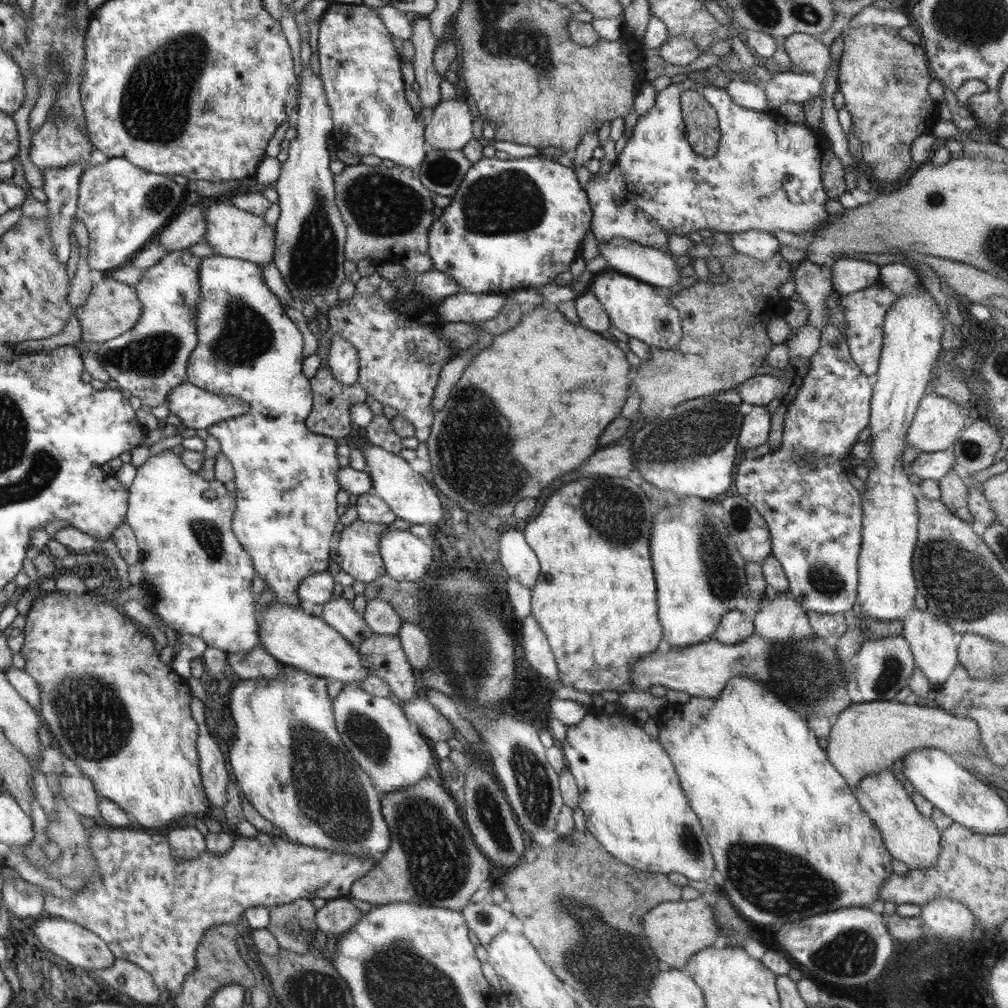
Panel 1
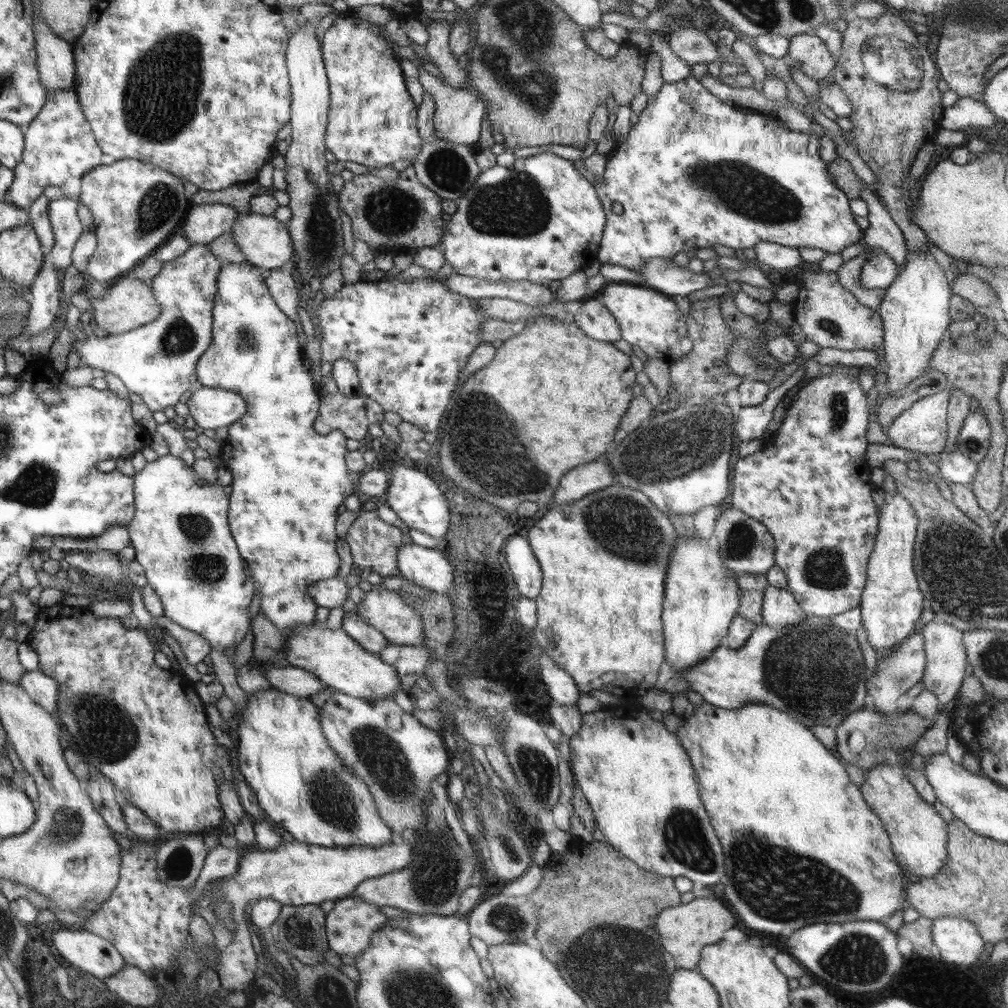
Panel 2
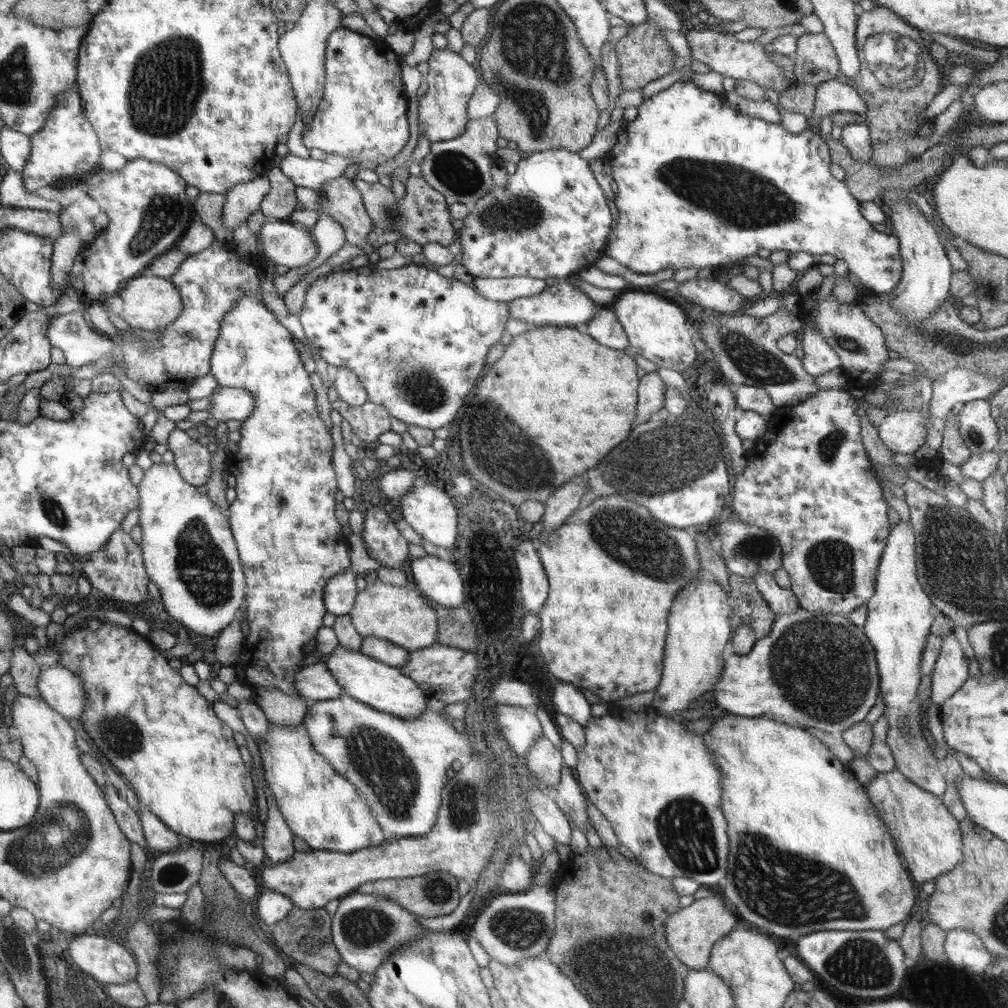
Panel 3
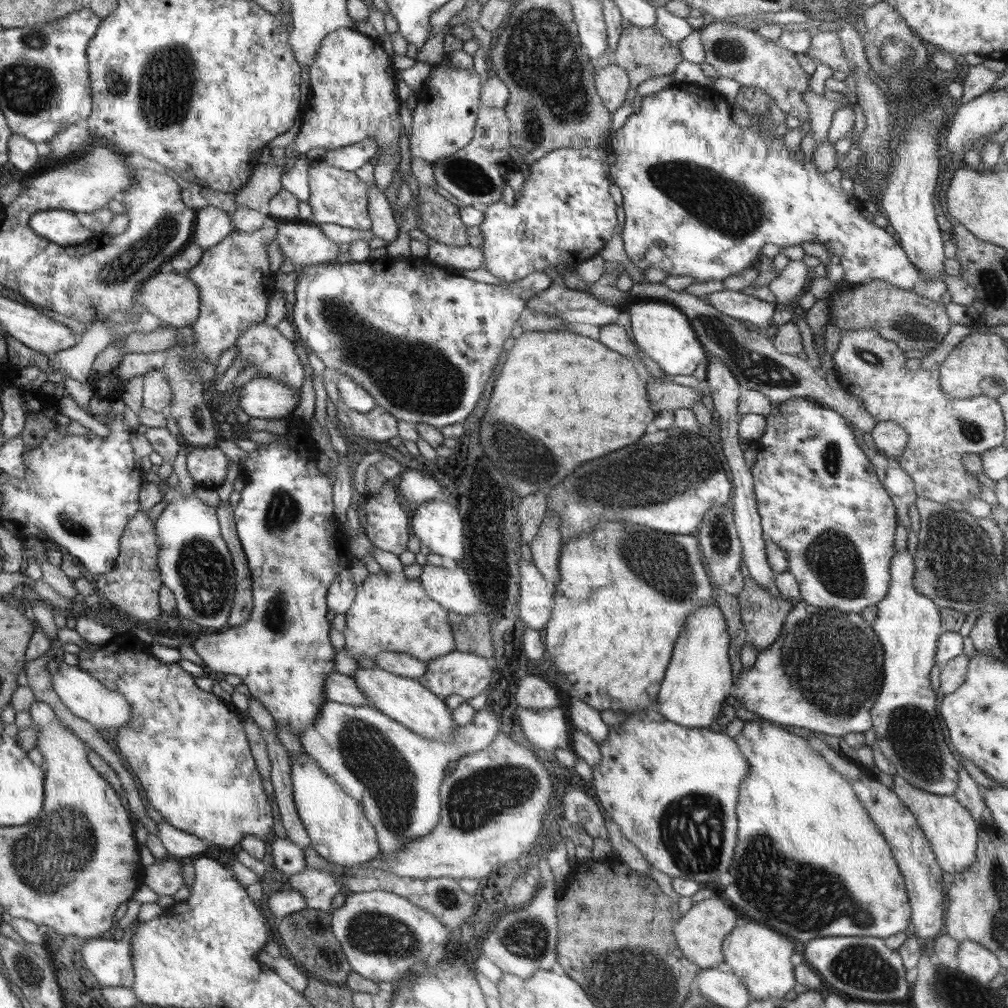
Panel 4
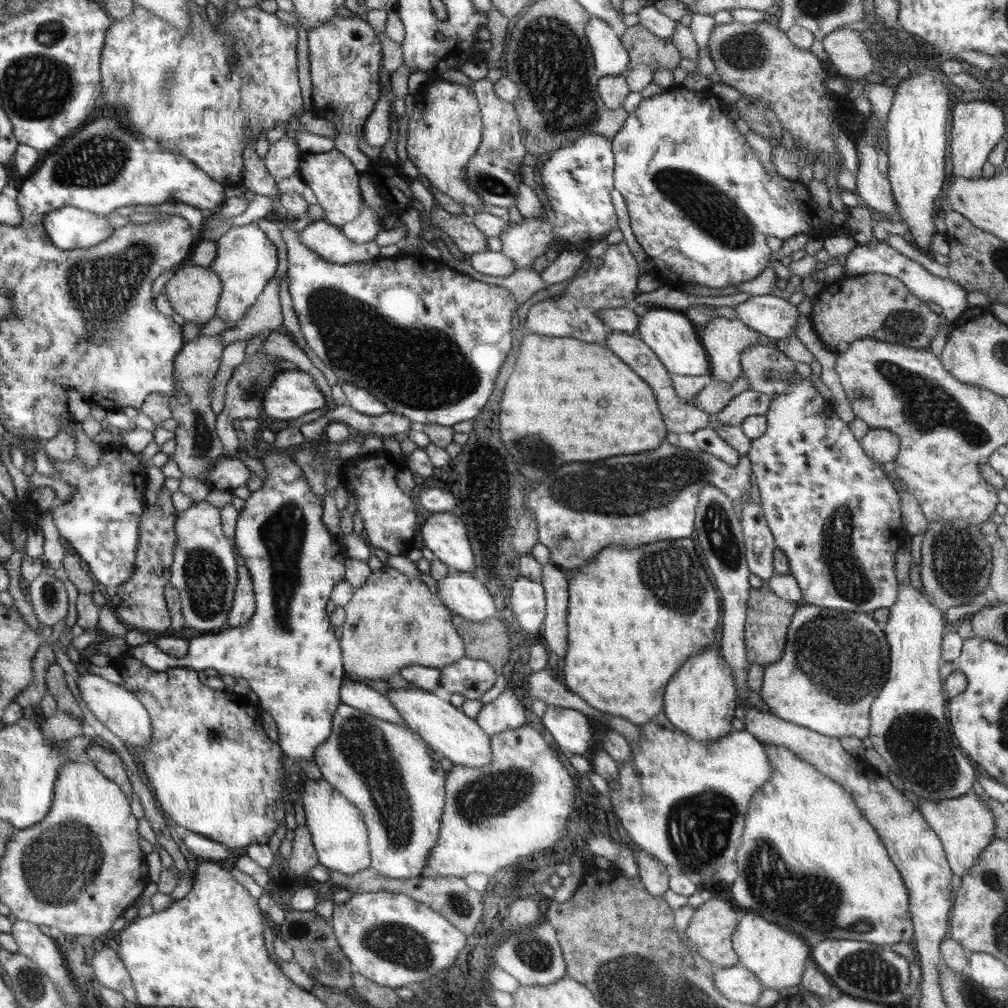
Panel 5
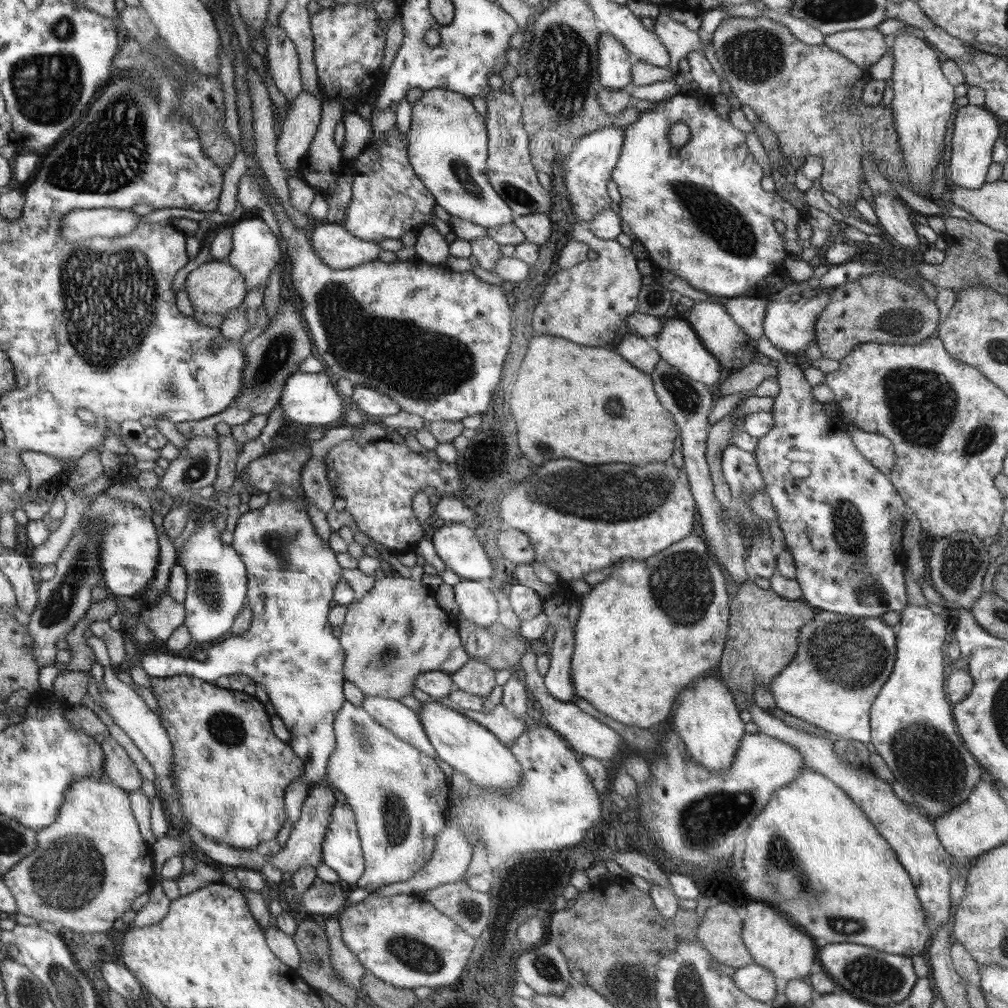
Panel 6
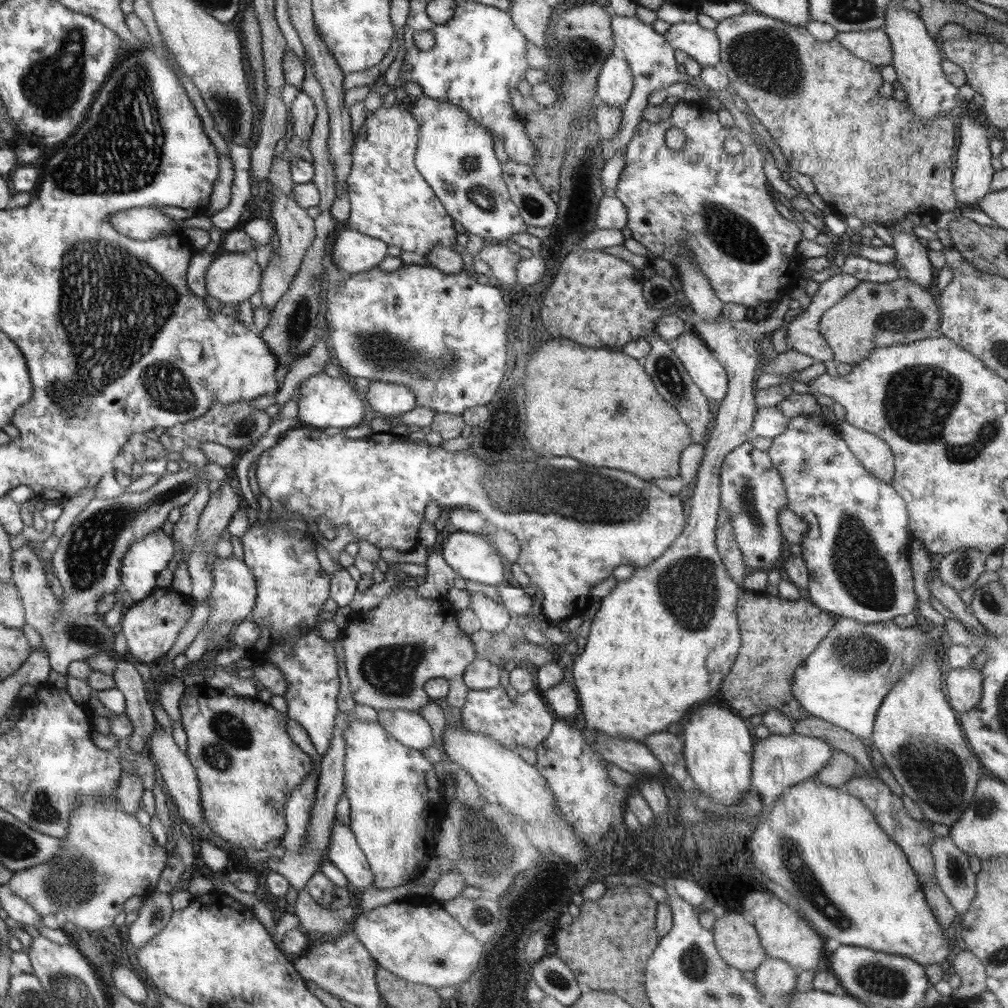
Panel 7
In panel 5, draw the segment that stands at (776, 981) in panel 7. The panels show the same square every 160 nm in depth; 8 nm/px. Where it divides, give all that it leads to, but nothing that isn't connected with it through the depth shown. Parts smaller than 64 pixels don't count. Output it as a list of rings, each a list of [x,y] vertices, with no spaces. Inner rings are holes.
[[[744,966],[719,967],[714,970],[712,977],[714,986],[720,994],[723,994],[734,1002],[741,1002],[742,1004],[756,1005],[758,1000],[760,1000],[760,993],[766,989],[765,986],[762,986],[759,978]]]

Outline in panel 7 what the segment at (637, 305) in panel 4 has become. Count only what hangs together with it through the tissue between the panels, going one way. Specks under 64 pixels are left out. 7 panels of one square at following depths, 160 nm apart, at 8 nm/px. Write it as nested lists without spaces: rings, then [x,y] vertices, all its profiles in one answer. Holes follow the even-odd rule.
[[[686,330],[675,338],[672,347],[709,402],[719,404],[728,392],[727,371],[706,343],[694,331]]]

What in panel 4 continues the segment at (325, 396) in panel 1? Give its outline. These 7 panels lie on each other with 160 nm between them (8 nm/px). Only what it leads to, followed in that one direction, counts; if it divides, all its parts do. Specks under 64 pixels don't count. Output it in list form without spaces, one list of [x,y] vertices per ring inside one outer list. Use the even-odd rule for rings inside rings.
[[[378,404],[367,413],[348,409],[346,414],[350,417],[352,429],[362,438],[386,442],[399,435],[398,419]]]

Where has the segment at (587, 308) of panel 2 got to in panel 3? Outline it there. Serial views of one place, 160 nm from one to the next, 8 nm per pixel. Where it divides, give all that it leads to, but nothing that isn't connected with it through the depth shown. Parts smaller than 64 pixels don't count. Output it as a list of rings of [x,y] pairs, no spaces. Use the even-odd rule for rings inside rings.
[[[608,306],[600,309],[588,322],[588,334],[604,346],[614,350],[627,348],[629,340],[615,312]]]

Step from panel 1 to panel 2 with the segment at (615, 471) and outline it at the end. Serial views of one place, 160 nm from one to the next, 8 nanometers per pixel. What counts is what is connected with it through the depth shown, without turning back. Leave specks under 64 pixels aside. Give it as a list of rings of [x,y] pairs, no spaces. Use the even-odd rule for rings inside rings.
[[[600,460],[582,464],[562,476],[560,486],[556,488],[556,494],[553,496],[554,503],[565,505],[567,502],[578,500],[585,494],[612,486],[615,478],[615,472],[606,460],[602,460],[602,464]]]

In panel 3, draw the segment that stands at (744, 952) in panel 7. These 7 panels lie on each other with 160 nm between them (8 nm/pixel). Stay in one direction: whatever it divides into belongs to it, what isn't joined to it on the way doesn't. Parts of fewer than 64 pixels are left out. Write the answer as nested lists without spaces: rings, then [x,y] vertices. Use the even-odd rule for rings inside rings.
[[[720,896],[702,900],[697,898],[690,906],[679,908],[665,920],[665,937],[682,964],[694,970],[706,969],[714,943],[736,928],[738,918],[733,909],[728,908],[726,900]]]

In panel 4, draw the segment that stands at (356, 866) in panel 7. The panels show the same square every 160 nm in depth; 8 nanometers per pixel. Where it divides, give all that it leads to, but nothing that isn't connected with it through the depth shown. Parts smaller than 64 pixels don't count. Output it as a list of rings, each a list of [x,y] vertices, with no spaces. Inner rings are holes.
[[[308,753],[291,757],[291,783],[295,807],[311,840],[311,847],[322,858],[340,867],[353,869],[380,854],[378,835],[361,803],[348,796]]]

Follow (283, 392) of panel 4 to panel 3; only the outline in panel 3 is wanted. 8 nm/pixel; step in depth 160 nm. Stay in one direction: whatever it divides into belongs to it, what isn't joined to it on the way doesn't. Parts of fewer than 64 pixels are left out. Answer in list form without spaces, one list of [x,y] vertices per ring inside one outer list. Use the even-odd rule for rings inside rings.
[[[222,387],[213,392],[207,411],[216,420],[241,420],[252,416],[256,410],[256,399],[253,392],[243,389]]]

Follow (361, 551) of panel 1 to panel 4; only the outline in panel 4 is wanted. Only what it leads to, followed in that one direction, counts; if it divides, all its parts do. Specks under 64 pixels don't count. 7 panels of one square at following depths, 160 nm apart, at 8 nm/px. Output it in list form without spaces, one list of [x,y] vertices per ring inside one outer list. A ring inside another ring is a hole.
[[[386,481],[378,493],[366,496],[364,534],[379,549],[392,554],[406,552],[411,518],[396,502],[396,490]]]

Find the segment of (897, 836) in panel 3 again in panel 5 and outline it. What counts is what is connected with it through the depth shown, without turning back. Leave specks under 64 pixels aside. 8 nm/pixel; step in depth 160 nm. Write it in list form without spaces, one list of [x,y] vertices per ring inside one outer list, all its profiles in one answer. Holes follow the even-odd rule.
[[[973,791],[958,798],[940,801],[930,801],[919,797],[918,810],[941,840],[952,873],[960,877],[966,875],[970,868],[974,867],[979,854],[996,837],[994,815],[987,804]]]

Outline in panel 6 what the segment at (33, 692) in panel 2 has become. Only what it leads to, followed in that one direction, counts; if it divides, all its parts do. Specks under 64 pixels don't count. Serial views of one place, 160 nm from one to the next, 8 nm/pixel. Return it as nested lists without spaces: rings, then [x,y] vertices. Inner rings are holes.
[[[91,635],[87,638],[86,642],[95,654],[98,664],[103,667],[103,679],[98,686],[101,699],[104,702],[103,709],[112,716],[114,723],[134,741],[134,744],[141,750],[146,760],[153,766],[155,772],[155,788],[160,791],[160,794],[165,796],[165,800],[169,806],[170,818],[176,818],[176,820],[178,820],[182,814],[177,796],[175,796],[175,786],[172,782],[173,754],[172,743],[170,742],[168,732],[162,727],[160,717],[146,705],[144,699],[142,699],[130,685],[118,679],[111,665],[110,654],[108,654],[108,648],[104,639],[96,635]]]

